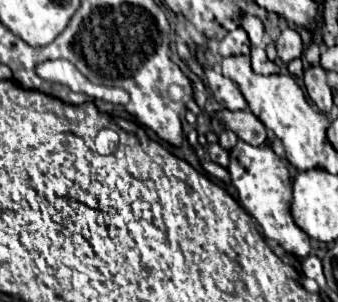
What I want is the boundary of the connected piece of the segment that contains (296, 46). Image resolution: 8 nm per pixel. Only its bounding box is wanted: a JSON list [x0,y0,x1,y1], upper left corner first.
[275,28,303,64]

